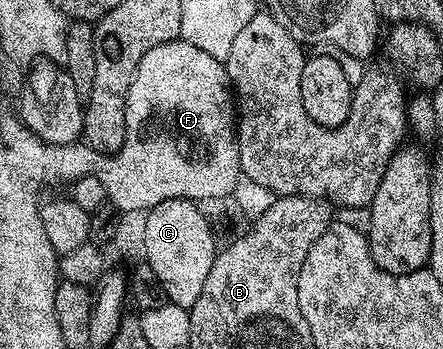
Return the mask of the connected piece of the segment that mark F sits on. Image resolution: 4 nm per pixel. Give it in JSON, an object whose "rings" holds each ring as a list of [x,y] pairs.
{"rings":[[[178,38],[150,49],[136,67],[134,81],[127,91],[126,137],[122,149],[113,155],[102,154],[81,141],[76,143],[76,151],[84,151],[84,155],[76,155],[76,163],[88,163],[88,155],[100,159],[100,167],[92,167],[92,171],[84,173],[99,181],[107,202],[122,213],[147,213],[169,199],[206,203],[212,199],[229,198],[235,194],[237,182],[242,178],[237,126],[235,96],[227,66],[210,53]]]}

